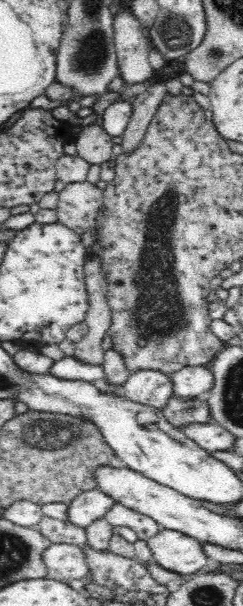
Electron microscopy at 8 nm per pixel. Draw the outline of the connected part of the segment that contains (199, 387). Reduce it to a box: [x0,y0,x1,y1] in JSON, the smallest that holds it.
[169,365,214,397]

